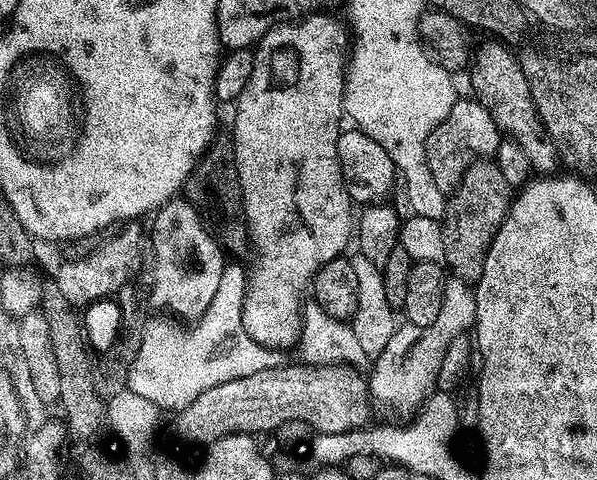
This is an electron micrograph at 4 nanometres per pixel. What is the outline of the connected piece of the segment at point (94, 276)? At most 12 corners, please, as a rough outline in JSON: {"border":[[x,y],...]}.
{"border":[[132,219],[108,245],[55,273],[58,296],[86,306],[138,278],[145,229]]}

